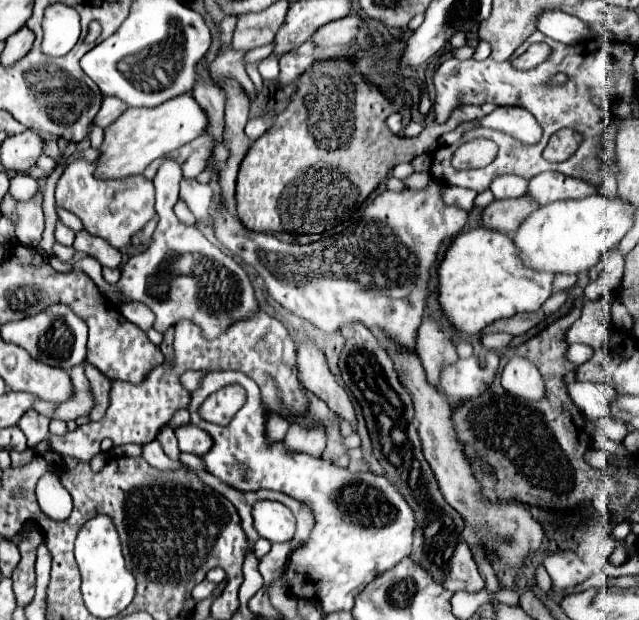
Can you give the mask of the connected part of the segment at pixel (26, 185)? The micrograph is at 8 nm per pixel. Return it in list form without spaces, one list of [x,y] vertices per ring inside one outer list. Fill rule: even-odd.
[[[17,174],[15,178],[11,178],[11,186],[9,186],[9,194],[17,200],[17,202],[27,202],[37,194],[39,186],[37,180],[31,178],[29,174]]]

